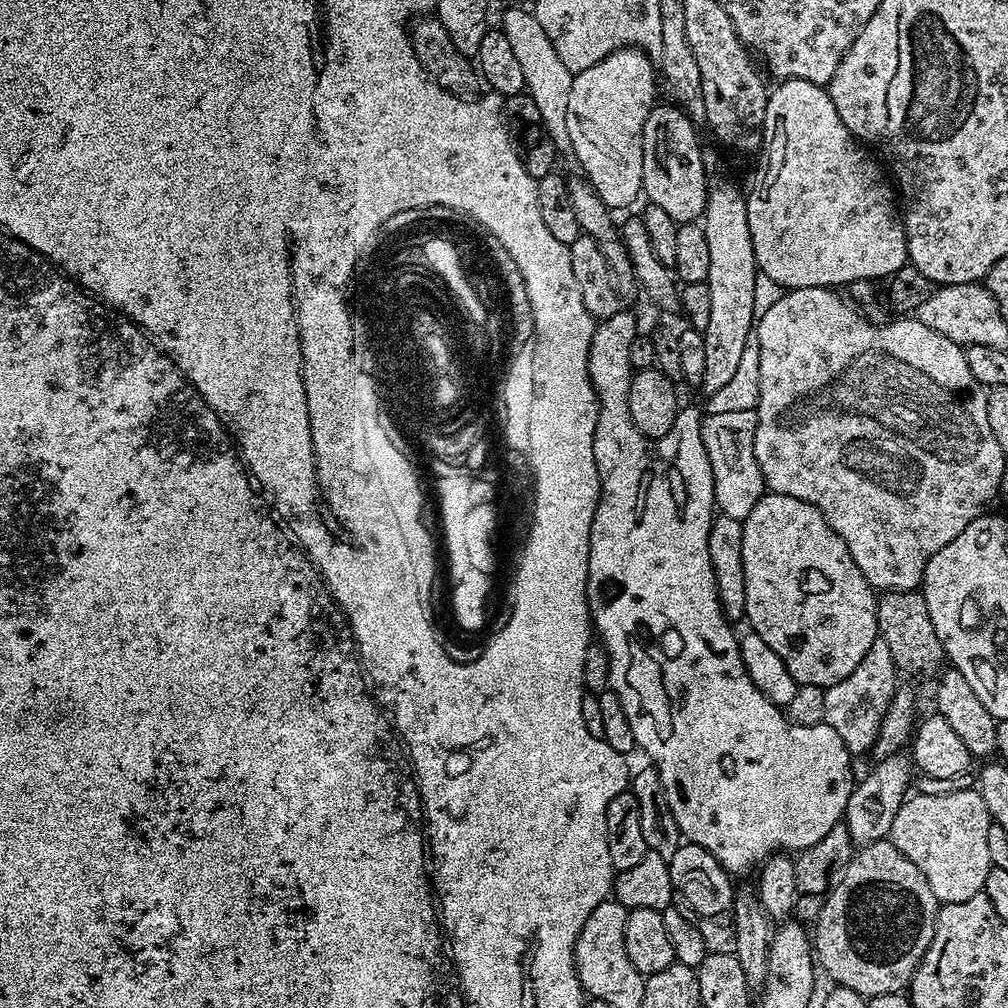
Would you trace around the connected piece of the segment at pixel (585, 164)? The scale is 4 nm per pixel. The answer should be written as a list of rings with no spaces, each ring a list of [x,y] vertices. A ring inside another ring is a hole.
[[[620,48],[616,52],[611,52],[606,58],[602,58],[594,66],[590,66],[586,70],[575,73],[573,75],[573,85],[570,86],[570,102],[567,103],[566,125],[569,130],[570,141],[573,143],[573,154],[575,163],[580,163],[583,179],[588,180],[594,186],[594,190],[598,194],[598,198],[602,198],[602,202],[610,210],[616,208],[624,208],[627,204],[632,204],[636,199],[641,199],[644,191],[644,127],[646,126],[646,118],[650,114],[650,110],[656,107],[658,97],[656,97],[656,76],[658,80],[658,72],[654,67],[653,61],[645,52],[640,49]]]

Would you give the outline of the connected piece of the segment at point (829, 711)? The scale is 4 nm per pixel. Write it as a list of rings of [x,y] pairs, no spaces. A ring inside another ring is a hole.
[[[878,638],[874,646],[866,650],[866,658],[858,662],[858,670],[842,678],[842,682],[824,689],[826,698],[824,723],[835,730],[838,738],[842,738],[849,753],[856,754],[866,750],[868,752],[873,747],[879,734],[880,724],[898,689],[896,676],[898,677],[898,669],[894,658],[890,658],[890,650],[886,647],[886,642]]]

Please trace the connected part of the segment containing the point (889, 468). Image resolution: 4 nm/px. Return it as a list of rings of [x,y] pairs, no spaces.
[[[794,288],[785,291],[782,298],[778,298],[778,302],[774,302],[774,306],[770,306],[770,310],[766,310],[766,314],[758,317],[758,323],[754,328],[754,338],[758,342],[758,382],[760,383],[760,397],[755,406],[756,413],[756,433],[754,434],[754,458],[758,458],[758,466],[762,470],[762,478],[764,479],[764,487],[768,492],[777,492],[778,494],[786,494],[790,498],[802,498],[802,502],[810,502],[810,506],[814,506],[826,518],[826,522],[830,522],[830,526],[838,534],[838,538],[842,538],[842,542],[846,542],[846,546],[850,550],[850,554],[854,558],[854,562],[858,562],[858,570],[862,570],[862,574],[873,589],[883,590],[884,592],[911,592],[921,587],[924,579],[924,571],[930,562],[930,558],[934,558],[934,554],[938,554],[938,550],[942,550],[942,546],[947,546],[949,542],[954,542],[954,538],[958,538],[958,534],[962,534],[962,530],[966,530],[966,526],[970,526],[970,522],[974,522],[980,516],[985,515],[988,503],[1000,492],[1000,483],[1002,482],[1002,474],[1006,470],[1006,454],[1002,450],[1002,446],[998,446],[998,438],[994,438],[994,430],[990,430],[990,418],[986,418],[986,402],[988,394],[984,385],[977,382],[974,374],[970,372],[924,372],[924,368],[860,368],[860,360],[856,360],[856,356],[860,356],[860,352],[868,352],[868,360],[872,360],[872,354],[880,358],[888,358],[890,362],[894,362],[894,366],[904,366],[910,364],[912,360],[918,360],[918,336],[924,336],[924,323],[913,317],[906,316],[903,318],[893,319],[892,322],[876,326],[868,323],[862,317],[859,311],[843,295],[839,296],[839,291],[831,288]]]

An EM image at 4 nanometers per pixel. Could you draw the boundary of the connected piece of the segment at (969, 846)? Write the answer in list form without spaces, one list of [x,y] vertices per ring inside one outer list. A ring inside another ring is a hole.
[[[972,788],[937,796],[912,794],[898,810],[898,818],[894,818],[890,839],[918,870],[922,870],[937,901],[953,904],[983,893],[986,874],[993,868],[990,845],[986,843],[992,825],[986,802],[982,802],[979,791]]]

